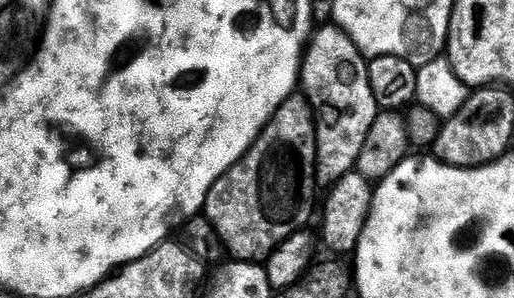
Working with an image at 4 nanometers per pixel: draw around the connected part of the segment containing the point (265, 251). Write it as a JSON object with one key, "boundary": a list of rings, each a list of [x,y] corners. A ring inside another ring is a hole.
{"boundary":[[[297,91],[277,108],[275,115],[266,123],[265,130],[258,135],[257,142],[213,184],[211,191],[205,196],[203,216],[208,219],[211,227],[215,227],[218,242],[223,246],[223,249],[229,252],[228,256],[232,260],[265,263],[268,262],[269,257],[292,233],[304,230],[308,226],[305,224],[313,217],[313,204],[317,201],[317,192],[319,192],[319,186],[317,184],[317,118],[313,116],[313,109],[309,105],[309,100],[306,99],[304,92]]]}

